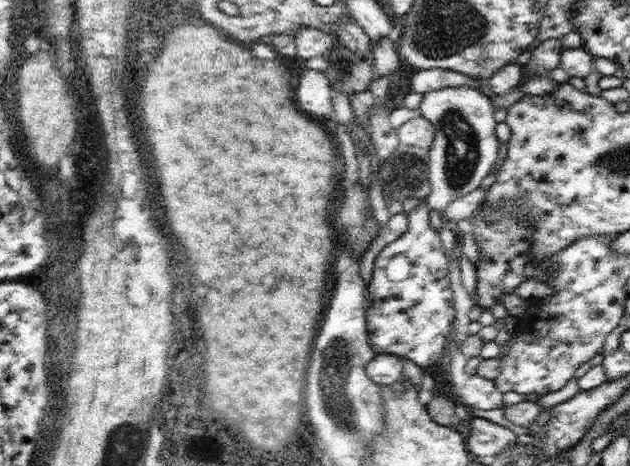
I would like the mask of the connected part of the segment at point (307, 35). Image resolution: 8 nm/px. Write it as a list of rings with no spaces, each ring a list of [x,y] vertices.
[[[300,26],[294,38],[296,38],[296,56],[302,58],[304,62],[308,62],[314,56],[326,56],[334,46],[332,34],[326,34],[310,26]]]

